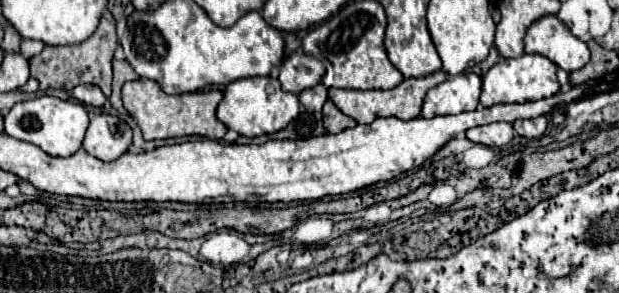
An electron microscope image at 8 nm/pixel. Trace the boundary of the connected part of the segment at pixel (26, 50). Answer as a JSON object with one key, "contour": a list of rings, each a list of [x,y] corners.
{"contour":[[[23,40],[21,42],[21,56],[23,58],[33,58],[33,56],[37,56],[41,50],[43,50],[43,42],[35,42],[35,40]]]}

